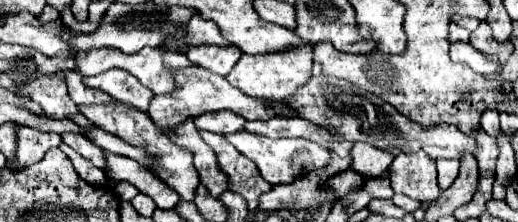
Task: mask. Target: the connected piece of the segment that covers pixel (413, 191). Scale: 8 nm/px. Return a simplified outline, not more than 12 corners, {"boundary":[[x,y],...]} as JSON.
{"boundary":[[423,150],[397,154],[395,192],[419,202],[441,194],[435,160]]}

